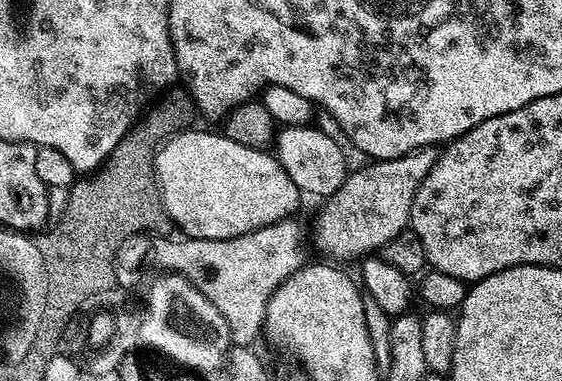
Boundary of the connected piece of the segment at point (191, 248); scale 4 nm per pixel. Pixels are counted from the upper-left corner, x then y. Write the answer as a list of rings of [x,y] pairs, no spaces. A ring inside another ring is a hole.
[[[294,219],[277,221],[268,227],[260,227],[251,233],[236,235],[232,239],[196,239],[183,236],[182,241],[172,241],[165,236],[155,236],[150,245],[150,253],[162,271],[185,276],[208,299],[215,304],[230,328],[230,338],[234,345],[253,346],[254,340],[264,333],[266,308],[280,283],[288,279],[304,264],[302,258],[302,229]]]

